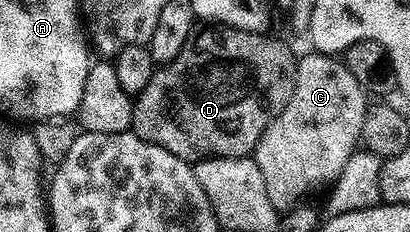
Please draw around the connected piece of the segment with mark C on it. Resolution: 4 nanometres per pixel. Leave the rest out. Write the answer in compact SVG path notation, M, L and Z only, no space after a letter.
M308 52L305 58L297 61L294 92L286 108L282 108L279 116L264 129L254 151L262 181L266 184L266 196L270 196L270 204L274 204L277 212L287 212L301 205L307 194L335 183L351 154L358 149L362 116L369 105L366 91L360 87L358 80L354 80L354 76L350 76L350 68L346 68L339 57Z

